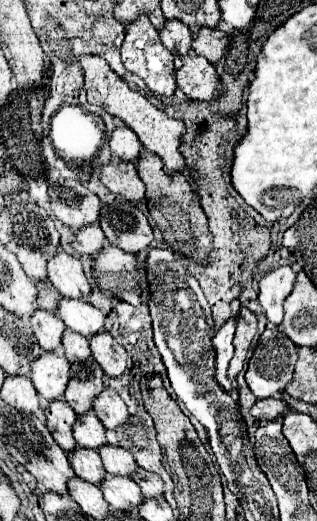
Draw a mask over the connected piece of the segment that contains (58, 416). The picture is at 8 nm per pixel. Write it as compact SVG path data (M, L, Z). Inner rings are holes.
M52 400L52 404L44 408L44 416L48 430L52 432L52 438L60 444L60 448L72 452L76 448L76 440L72 436L72 424L76 420L76 414L72 412L72 408L68 408L68 402Z

